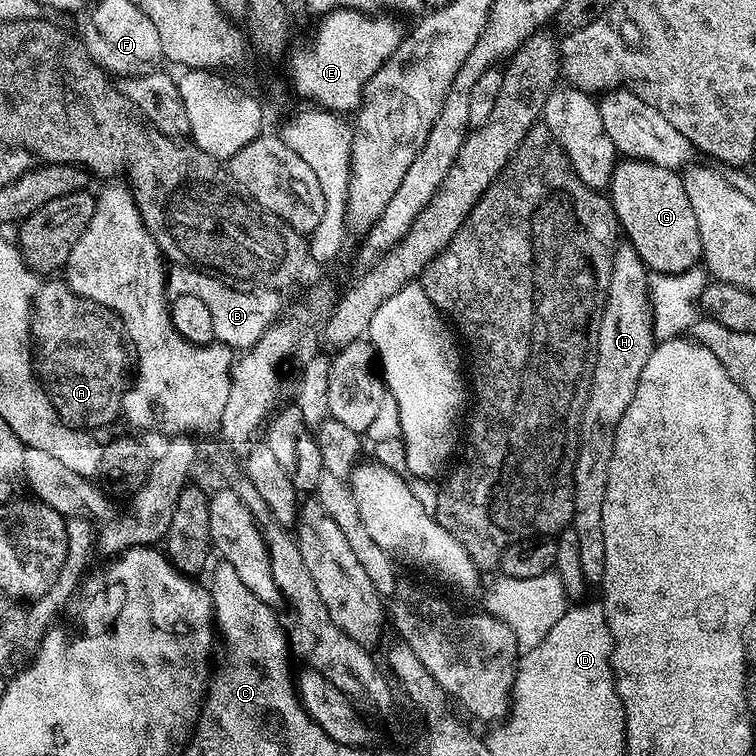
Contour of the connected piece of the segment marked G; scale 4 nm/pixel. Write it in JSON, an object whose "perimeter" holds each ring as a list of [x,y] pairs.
{"perimeter":[[[624,158],[612,171],[612,180],[607,186],[610,193],[612,209],[616,212],[619,227],[626,235],[627,243],[631,244],[644,267],[656,274],[679,274],[688,272],[701,263],[704,251],[702,238],[698,234],[698,218],[694,218],[694,210],[690,206],[690,198],[686,198],[686,186],[683,175],[675,168],[658,166],[649,160]]]}

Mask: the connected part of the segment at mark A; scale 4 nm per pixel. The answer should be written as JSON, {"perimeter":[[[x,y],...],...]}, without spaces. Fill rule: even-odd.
{"perimeter":[[[63,279],[52,280],[41,283],[40,289],[36,291],[36,299],[32,301],[32,326],[34,329],[34,367],[37,377],[44,385],[44,391],[52,398],[52,404],[56,411],[60,413],[61,420],[72,427],[81,430],[97,430],[103,424],[112,424],[122,416],[122,405],[124,403],[124,394],[130,387],[130,381],[134,376],[134,349],[128,337],[128,330],[124,325],[124,320],[114,310],[99,304],[94,300],[82,298],[67,284]]]}

